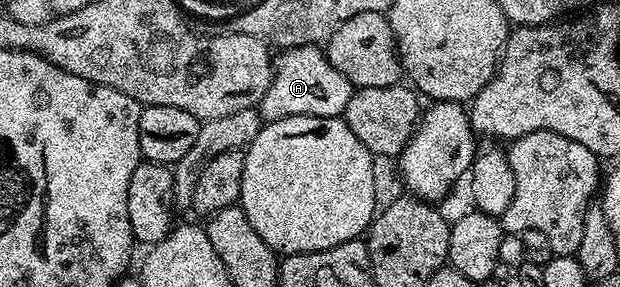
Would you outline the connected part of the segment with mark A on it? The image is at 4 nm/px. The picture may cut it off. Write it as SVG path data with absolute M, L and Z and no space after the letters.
M308 44L302 48L286 48L276 57L273 81L263 94L259 111L262 121L282 120L292 116L335 116L344 113L347 102L351 102L353 83L325 56L318 45Z

